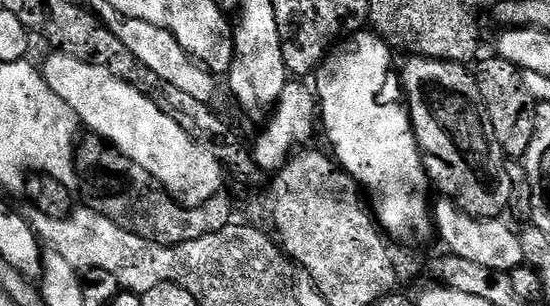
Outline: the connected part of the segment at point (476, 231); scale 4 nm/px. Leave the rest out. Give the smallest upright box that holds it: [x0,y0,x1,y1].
[432,199,525,271]

